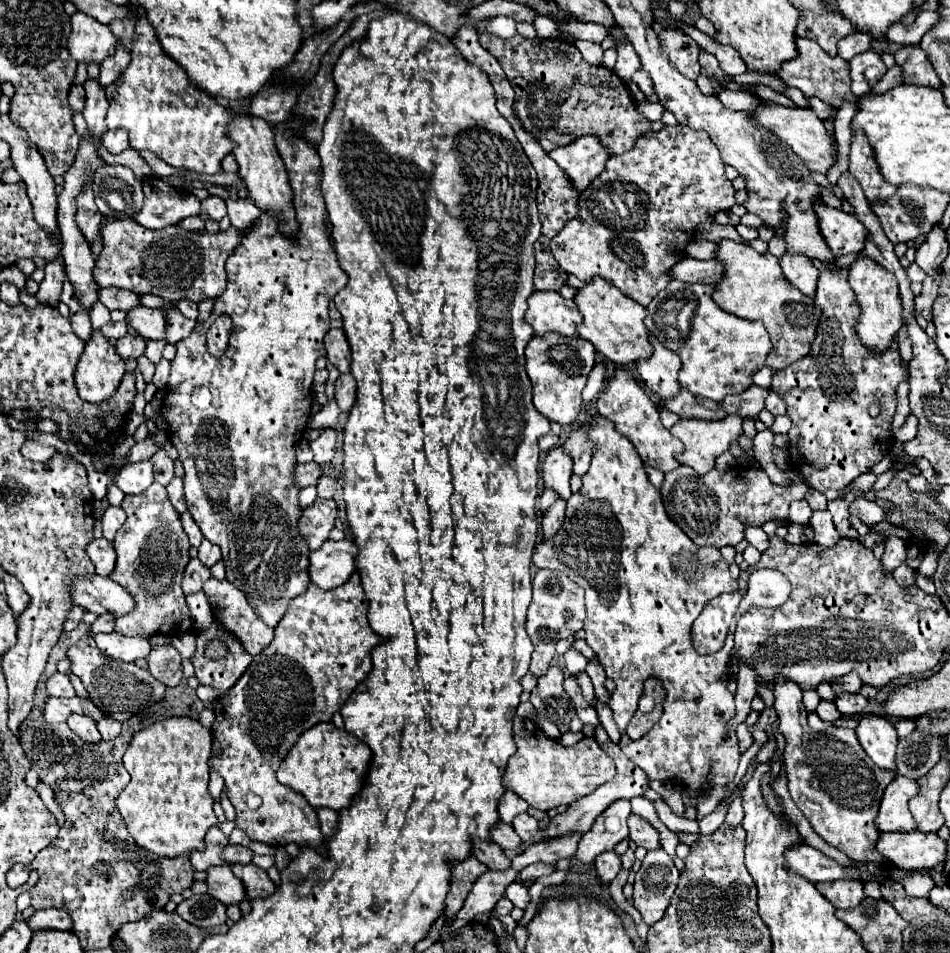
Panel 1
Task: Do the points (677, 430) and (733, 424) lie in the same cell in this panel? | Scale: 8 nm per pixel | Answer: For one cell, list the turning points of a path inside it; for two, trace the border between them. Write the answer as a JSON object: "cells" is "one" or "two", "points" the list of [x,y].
{"cells":"one","points":[[705,429]]}

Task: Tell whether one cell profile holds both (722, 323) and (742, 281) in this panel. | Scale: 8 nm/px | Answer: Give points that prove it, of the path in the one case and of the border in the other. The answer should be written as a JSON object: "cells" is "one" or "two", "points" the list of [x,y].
{"cells":"two","points":[[712,286],[712,300],[724,312],[744,320],[764,323],[772,343],[772,349],[767,355],[765,365]]}

